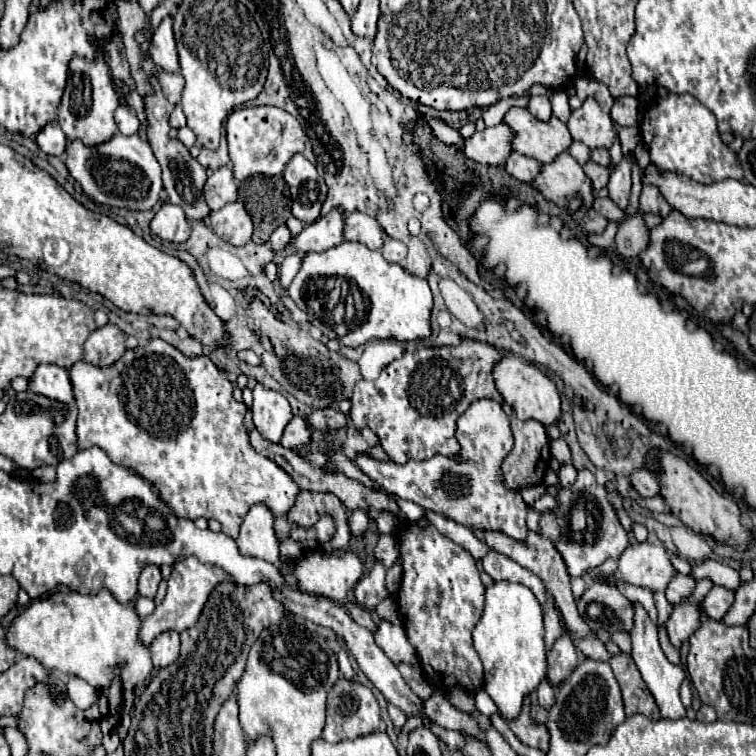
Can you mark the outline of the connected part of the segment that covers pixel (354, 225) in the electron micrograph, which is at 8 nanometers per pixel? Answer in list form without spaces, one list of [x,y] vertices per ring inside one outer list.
[[[355,211],[345,217],[343,237],[345,237],[345,241],[365,243],[365,245],[369,245],[369,249],[381,249],[385,233],[373,217]]]

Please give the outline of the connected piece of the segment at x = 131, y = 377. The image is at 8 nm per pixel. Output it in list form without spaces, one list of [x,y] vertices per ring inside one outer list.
[[[149,339],[145,345],[139,345],[135,349],[127,349],[125,355],[115,361],[111,367],[95,367],[95,365],[89,365],[85,361],[79,361],[77,365],[73,365],[69,369],[69,375],[71,375],[71,383],[73,383],[73,393],[75,393],[75,401],[77,401],[77,407],[79,407],[79,417],[77,417],[77,447],[79,451],[83,449],[89,449],[93,445],[101,447],[113,463],[117,465],[123,465],[127,469],[133,469],[135,473],[139,473],[143,479],[147,479],[149,483],[153,483],[159,491],[159,497],[171,507],[173,515],[177,519],[197,519],[197,517],[205,517],[205,519],[217,519],[223,527],[223,533],[237,539],[239,535],[239,525],[243,521],[243,517],[247,515],[247,511],[253,507],[253,505],[267,505],[275,517],[279,515],[285,515],[291,507],[293,507],[293,501],[299,493],[299,487],[297,483],[273,461],[269,461],[267,457],[263,457],[261,453],[257,453],[251,443],[249,443],[249,433],[245,429],[245,413],[247,413],[247,407],[243,401],[235,401],[233,399],[233,385],[227,381],[225,373],[221,369],[215,367],[215,363],[209,359],[209,357],[185,357],[179,349],[175,349],[173,345],[165,343],[163,339]]]

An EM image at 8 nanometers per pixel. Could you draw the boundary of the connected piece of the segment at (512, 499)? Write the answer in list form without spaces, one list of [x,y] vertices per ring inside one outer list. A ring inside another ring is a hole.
[[[479,399],[457,419],[455,437],[461,451],[451,457],[435,455],[427,461],[407,461],[405,465],[397,465],[393,461],[357,455],[355,465],[401,499],[409,499],[427,511],[445,515],[463,527],[477,531],[501,531],[513,541],[523,543],[529,533],[525,523],[527,503],[519,489],[509,489],[505,485],[501,473],[501,463],[513,447],[509,417],[499,403]]]

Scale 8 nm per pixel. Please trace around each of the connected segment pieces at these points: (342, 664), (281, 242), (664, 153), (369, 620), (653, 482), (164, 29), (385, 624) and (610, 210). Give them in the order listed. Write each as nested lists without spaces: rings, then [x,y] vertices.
[[[339,651],[337,659],[339,659],[339,669],[341,669],[341,675],[343,675],[347,681],[353,681],[355,671],[353,671],[353,667],[351,667],[351,661],[349,661],[349,657],[347,657],[347,651]]]
[[[281,225],[281,227],[277,227],[275,231],[273,231],[273,235],[271,235],[271,247],[273,249],[285,249],[289,243],[291,243],[291,231],[287,229],[287,225]]]
[[[673,95],[657,99],[641,119],[641,139],[651,153],[651,163],[659,173],[687,175],[697,183],[709,185],[721,179],[743,179],[737,155],[721,141],[713,113],[693,95]]]
[[[349,605],[349,613],[351,613],[353,621],[359,623],[361,627],[369,629],[371,633],[377,631],[377,625],[375,625],[375,621],[373,621],[373,617],[371,617],[371,613],[369,613],[367,609],[363,609],[363,607],[359,607],[359,605]]]
[[[637,469],[631,473],[631,485],[641,497],[655,497],[661,491],[659,479],[653,471],[649,469]]]
[[[167,15],[163,17],[157,33],[153,35],[151,41],[151,59],[157,67],[161,67],[163,71],[169,73],[179,73],[179,55],[177,55],[177,43],[175,43],[175,35],[173,35],[173,19]]]
[[[381,621],[377,631],[377,645],[385,651],[385,655],[395,663],[407,663],[411,667],[419,667],[417,651],[413,649],[403,625],[393,625],[391,621]]]
[[[597,197],[595,203],[593,203],[593,209],[595,209],[597,213],[601,213],[607,221],[615,221],[615,223],[625,221],[625,211],[623,211],[621,207],[617,207],[609,197],[605,197],[605,199]]]

